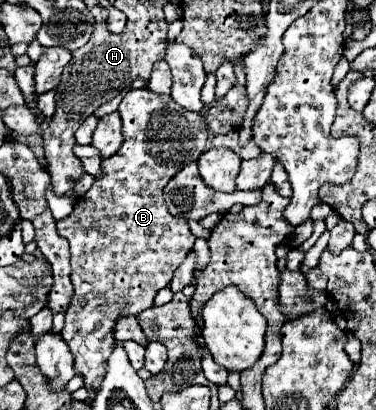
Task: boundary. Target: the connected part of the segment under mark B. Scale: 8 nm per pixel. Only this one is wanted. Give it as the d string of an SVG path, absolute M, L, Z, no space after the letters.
M130 89L118 107L118 113L124 123L124 143L118 149L118 155L102 159L104 175L94 181L86 195L78 197L74 211L66 219L58 221L58 233L70 243L70 279L74 285L74 299L66 309L62 339L68 343L74 355L76 373L84 375L84 387L92 387L94 393L106 375L106 361L112 353L112 327L116 317L120 313L138 315L148 309L148 303L154 303L160 287L170 283L176 267L184 261L186 253L196 241L196 237L188 231L186 221L172 219L168 213L162 199L162 189L176 171L206 151L208 139L206 121L200 113L186 111L170 95L158 95L150 89Z

